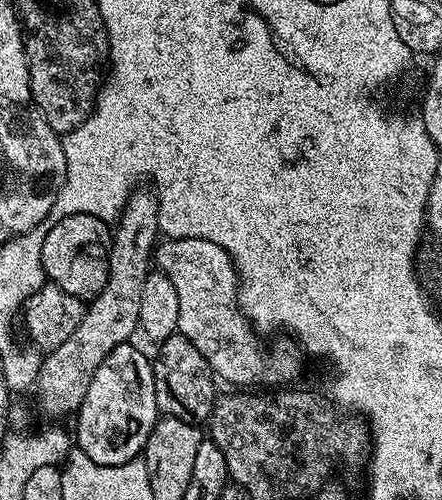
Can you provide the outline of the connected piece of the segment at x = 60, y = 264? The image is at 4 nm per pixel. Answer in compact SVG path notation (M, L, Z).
M75 213L53 220L42 243L42 267L45 278L66 295L91 299L108 282L108 251L110 229L92 215Z

